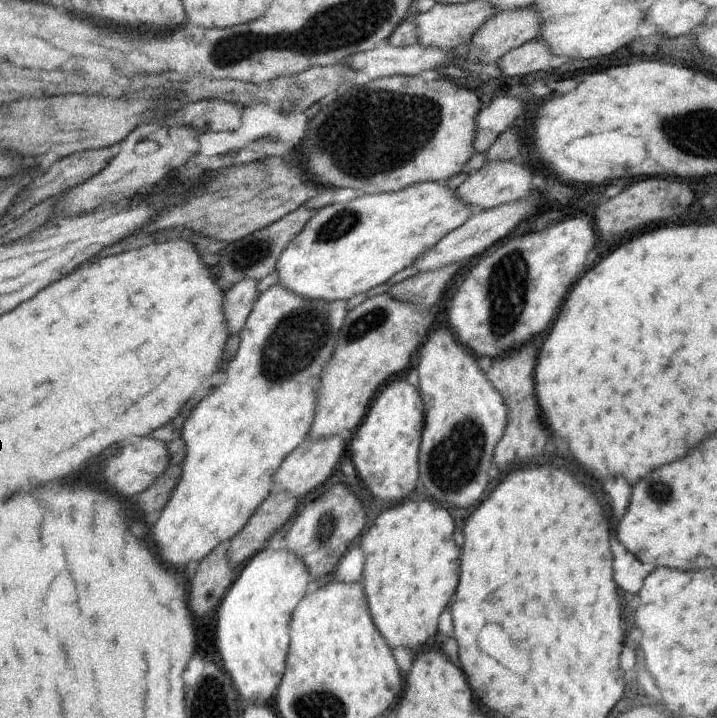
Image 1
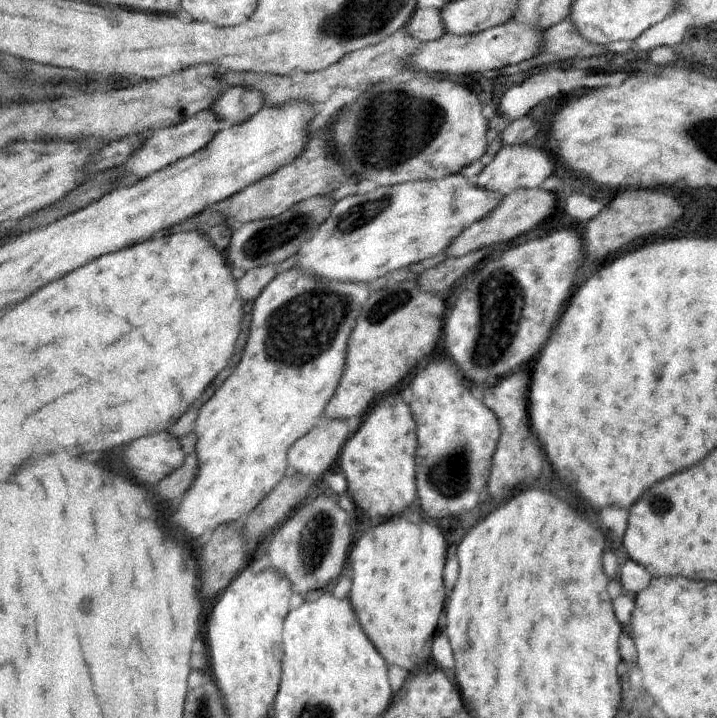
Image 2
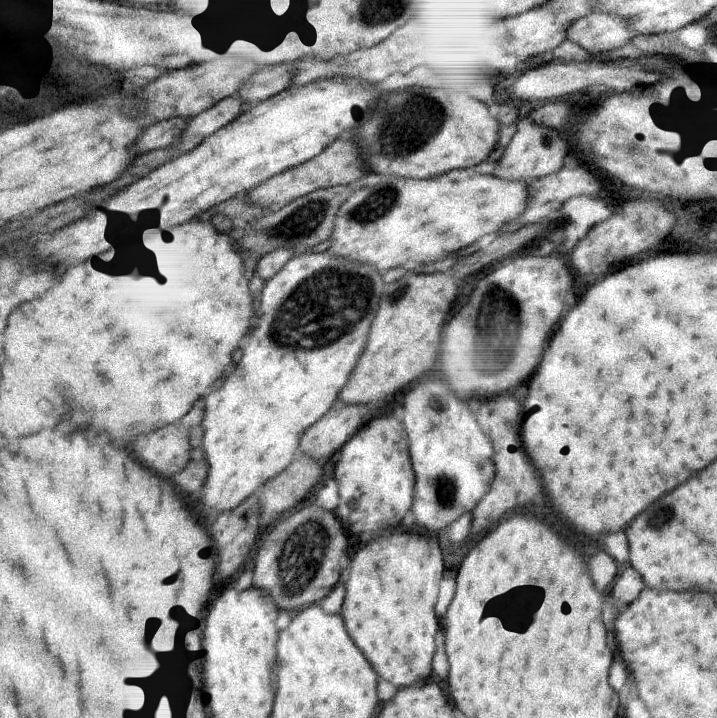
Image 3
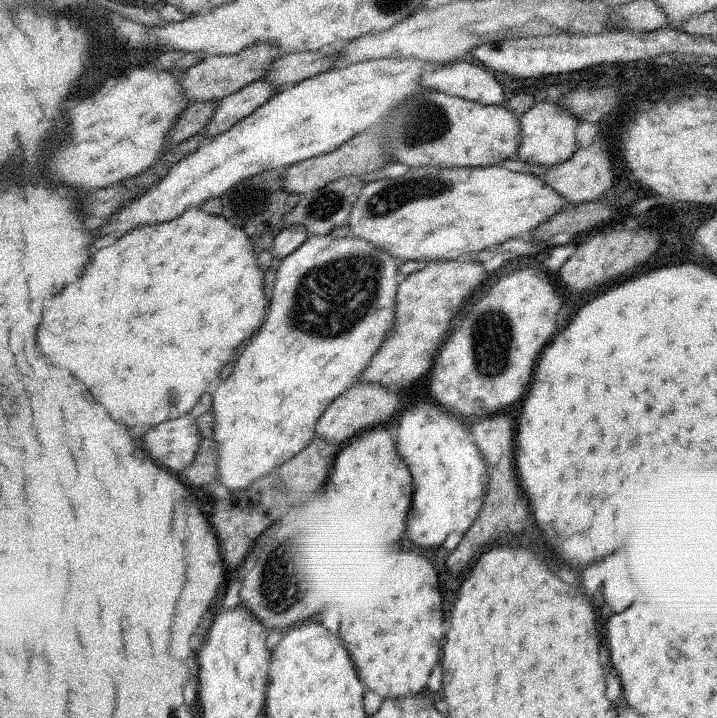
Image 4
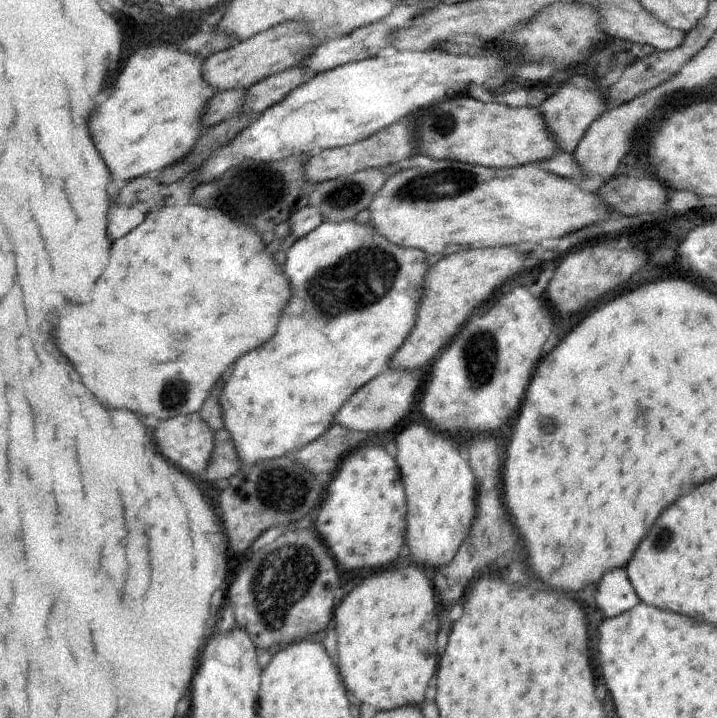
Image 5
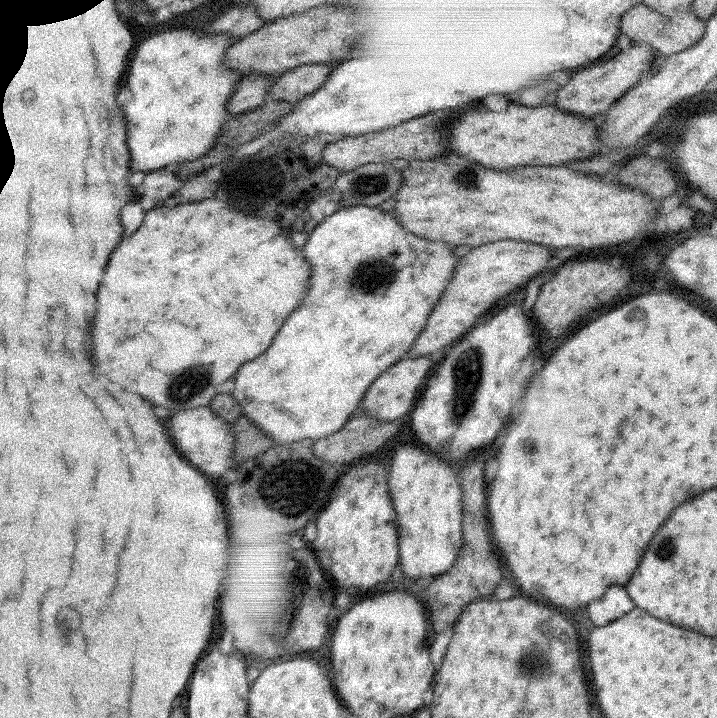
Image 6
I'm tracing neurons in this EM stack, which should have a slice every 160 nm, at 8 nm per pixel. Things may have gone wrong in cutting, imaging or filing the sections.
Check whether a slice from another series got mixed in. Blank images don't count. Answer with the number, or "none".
none

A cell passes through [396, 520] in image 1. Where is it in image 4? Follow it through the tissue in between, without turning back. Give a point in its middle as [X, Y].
[390, 610]

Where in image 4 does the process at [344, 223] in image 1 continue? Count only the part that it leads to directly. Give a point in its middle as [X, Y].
[436, 215]

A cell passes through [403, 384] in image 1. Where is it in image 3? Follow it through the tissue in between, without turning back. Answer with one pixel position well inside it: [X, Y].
[376, 485]

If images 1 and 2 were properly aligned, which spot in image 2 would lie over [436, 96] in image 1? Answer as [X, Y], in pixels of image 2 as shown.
[436, 96]

